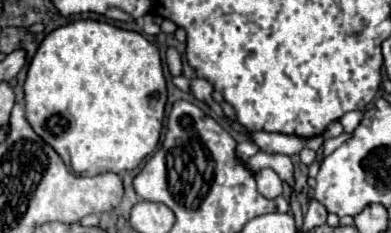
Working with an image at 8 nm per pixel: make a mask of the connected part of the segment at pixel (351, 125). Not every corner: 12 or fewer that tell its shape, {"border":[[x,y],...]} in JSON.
{"border":[[348,112],[340,118],[346,134],[352,134],[362,112]]}

